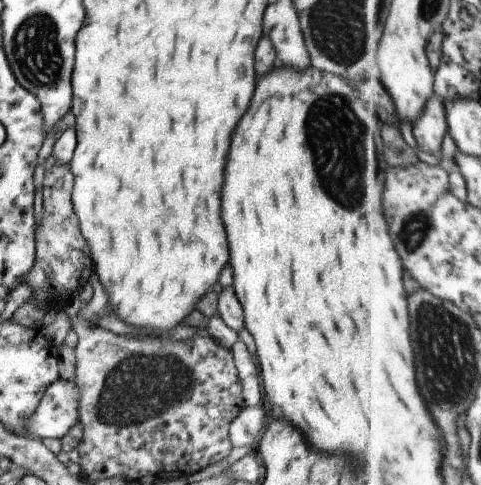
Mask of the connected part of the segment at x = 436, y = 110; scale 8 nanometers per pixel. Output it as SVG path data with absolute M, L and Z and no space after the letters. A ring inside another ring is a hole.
M435 95L427 105L426 113L413 124L414 135L421 150L440 157L445 136L450 134L445 100Z

